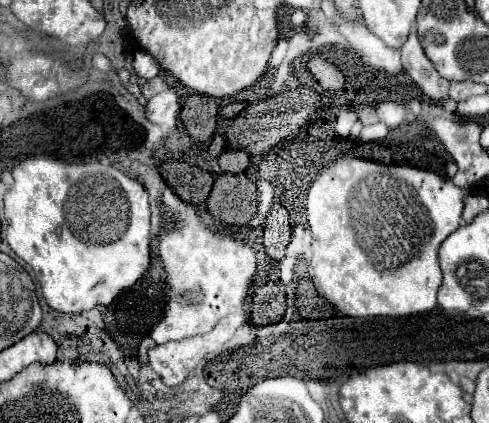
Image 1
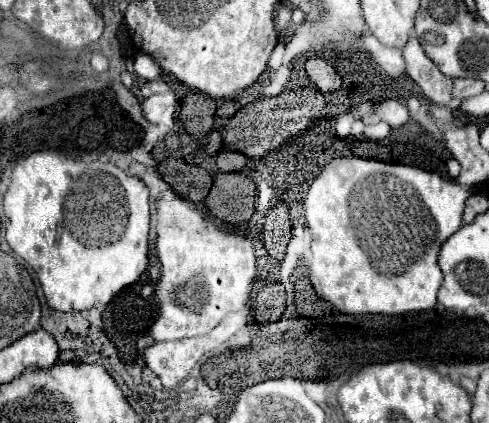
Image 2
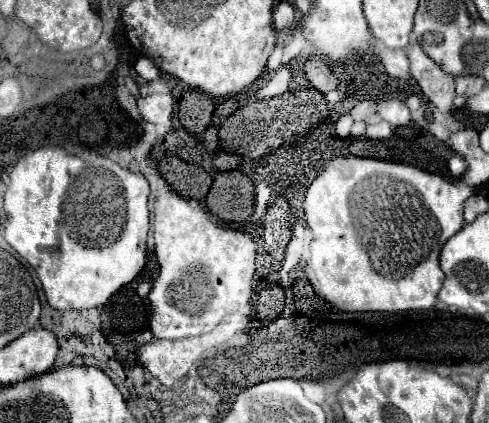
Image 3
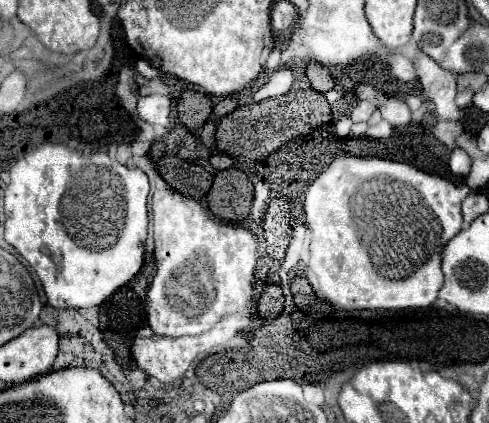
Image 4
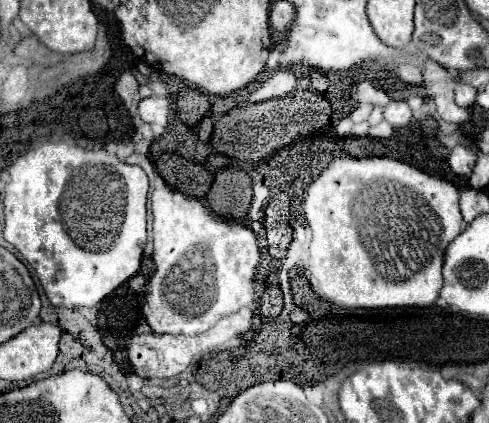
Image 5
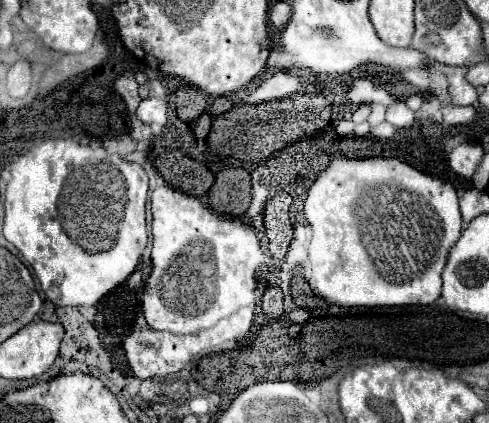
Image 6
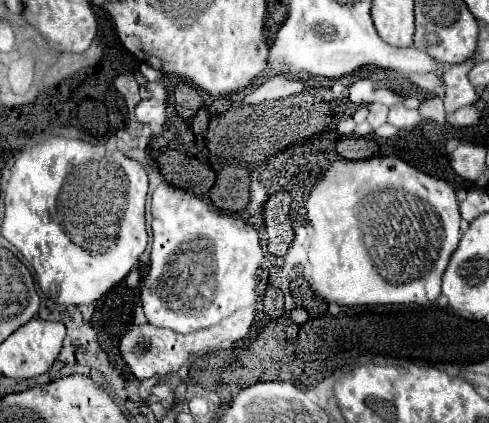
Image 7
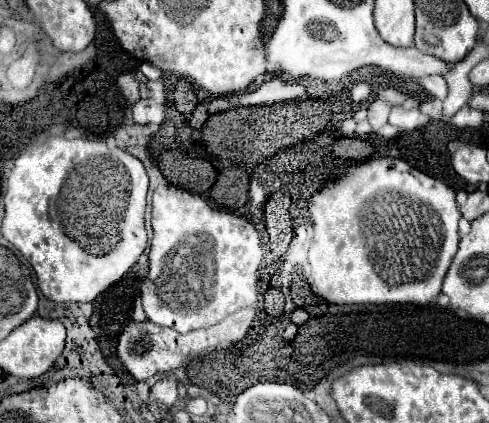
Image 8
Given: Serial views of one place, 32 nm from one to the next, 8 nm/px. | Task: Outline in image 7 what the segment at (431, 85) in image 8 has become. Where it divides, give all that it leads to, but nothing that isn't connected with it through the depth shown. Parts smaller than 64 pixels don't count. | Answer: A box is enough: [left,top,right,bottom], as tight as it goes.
[408,72,444,98]

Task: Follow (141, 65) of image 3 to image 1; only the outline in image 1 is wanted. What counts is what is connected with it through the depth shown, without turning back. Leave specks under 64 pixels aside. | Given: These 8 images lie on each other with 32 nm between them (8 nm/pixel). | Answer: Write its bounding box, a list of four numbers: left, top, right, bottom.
[132,50,160,80]

